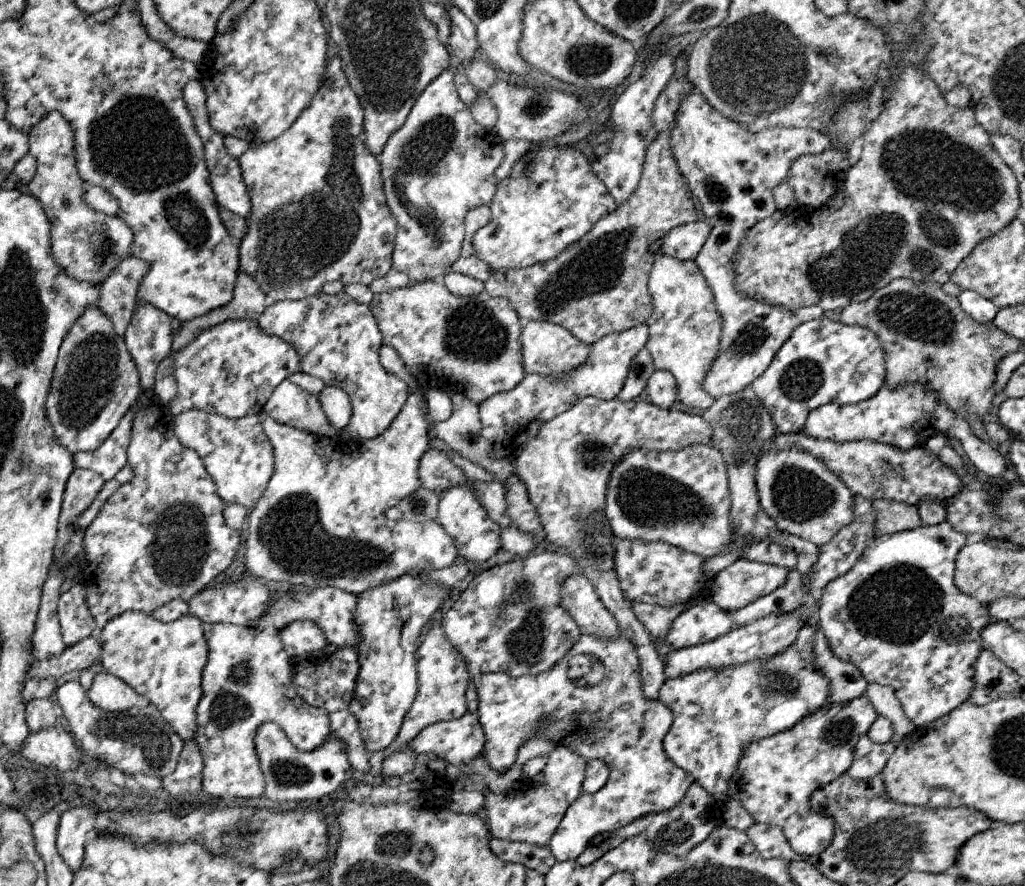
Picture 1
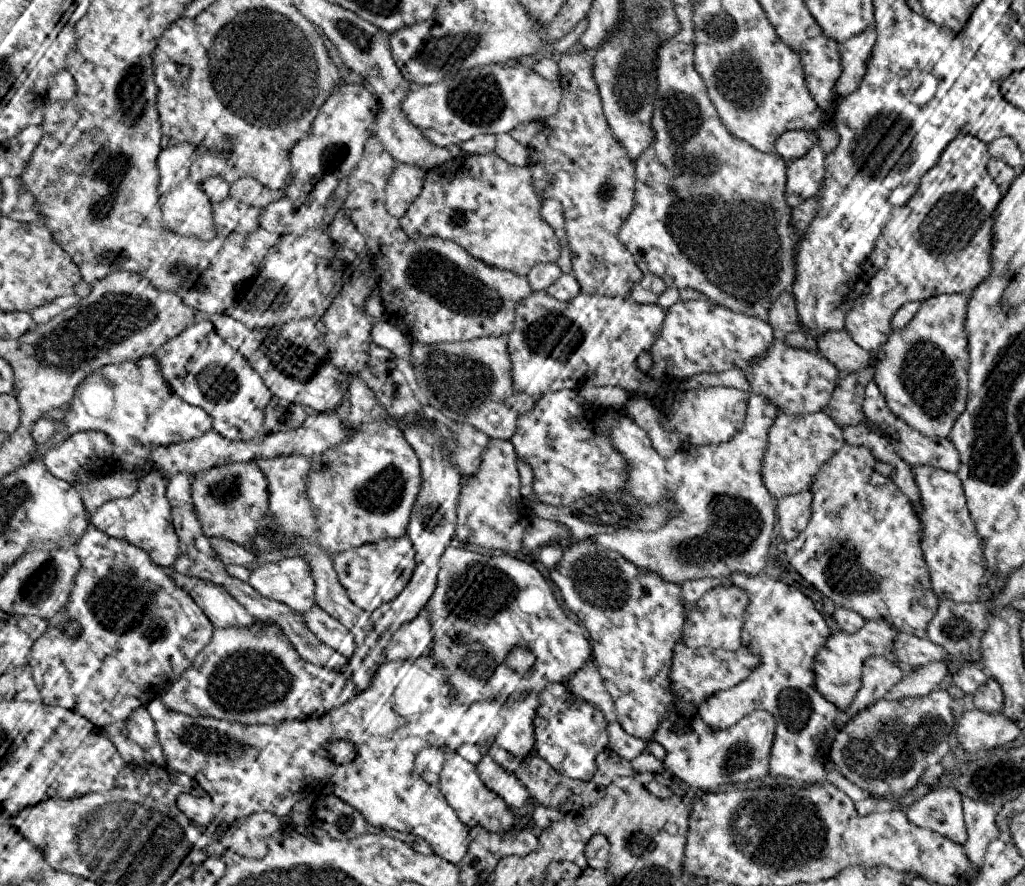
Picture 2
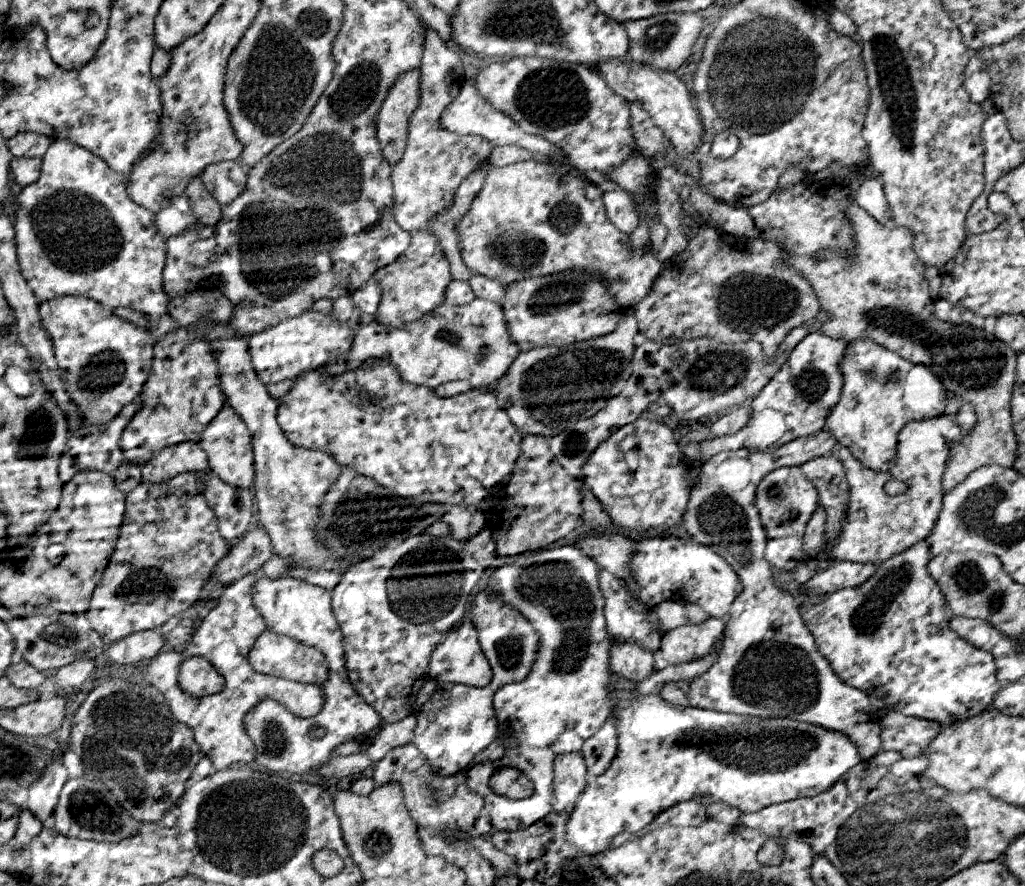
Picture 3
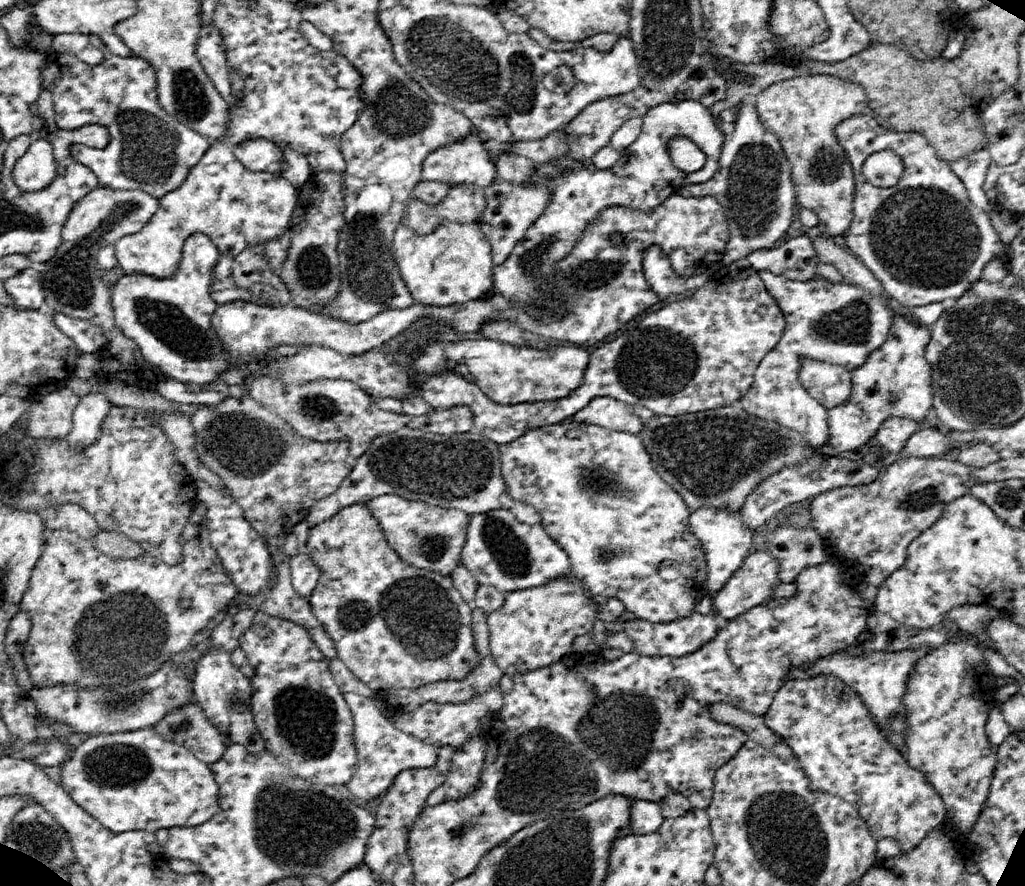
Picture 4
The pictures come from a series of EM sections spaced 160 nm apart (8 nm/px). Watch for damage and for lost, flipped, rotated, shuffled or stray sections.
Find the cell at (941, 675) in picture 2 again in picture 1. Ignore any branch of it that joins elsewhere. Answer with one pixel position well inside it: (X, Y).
(107, 692)

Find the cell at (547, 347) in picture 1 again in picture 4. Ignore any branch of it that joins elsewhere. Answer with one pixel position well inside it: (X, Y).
(462, 471)

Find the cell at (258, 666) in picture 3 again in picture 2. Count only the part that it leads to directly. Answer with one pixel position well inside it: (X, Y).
(696, 673)

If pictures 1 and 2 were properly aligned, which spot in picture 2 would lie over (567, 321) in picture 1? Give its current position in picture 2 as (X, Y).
(457, 321)

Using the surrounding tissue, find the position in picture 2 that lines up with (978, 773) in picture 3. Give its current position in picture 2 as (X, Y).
(46, 773)

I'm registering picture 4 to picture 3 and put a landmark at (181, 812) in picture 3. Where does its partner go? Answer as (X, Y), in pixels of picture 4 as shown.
(983, 285)

